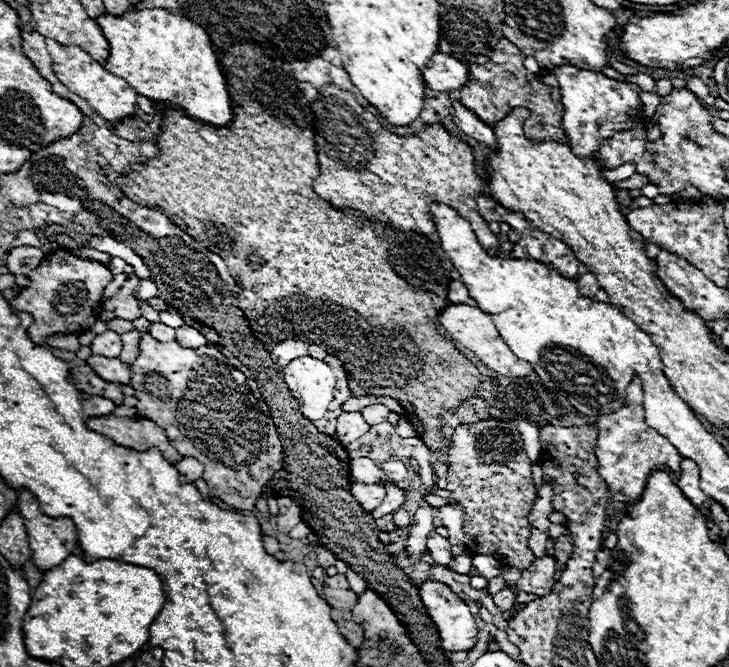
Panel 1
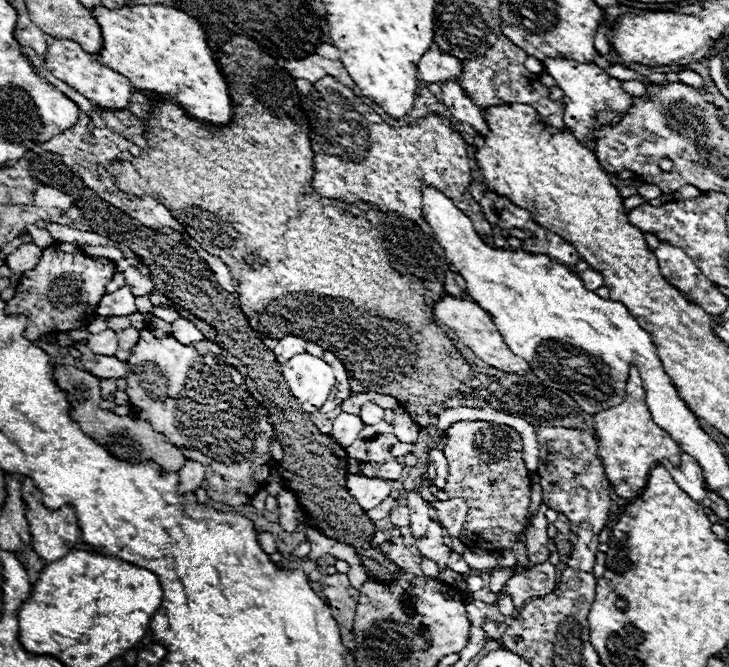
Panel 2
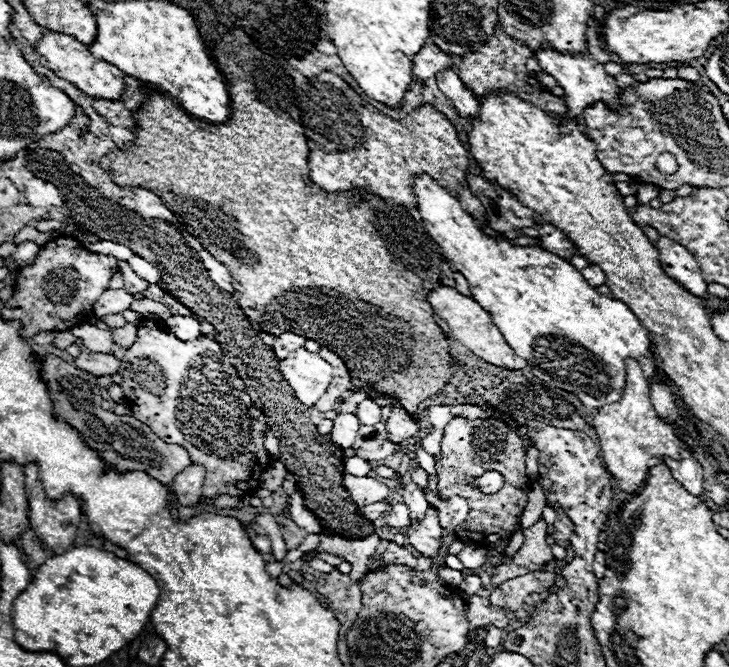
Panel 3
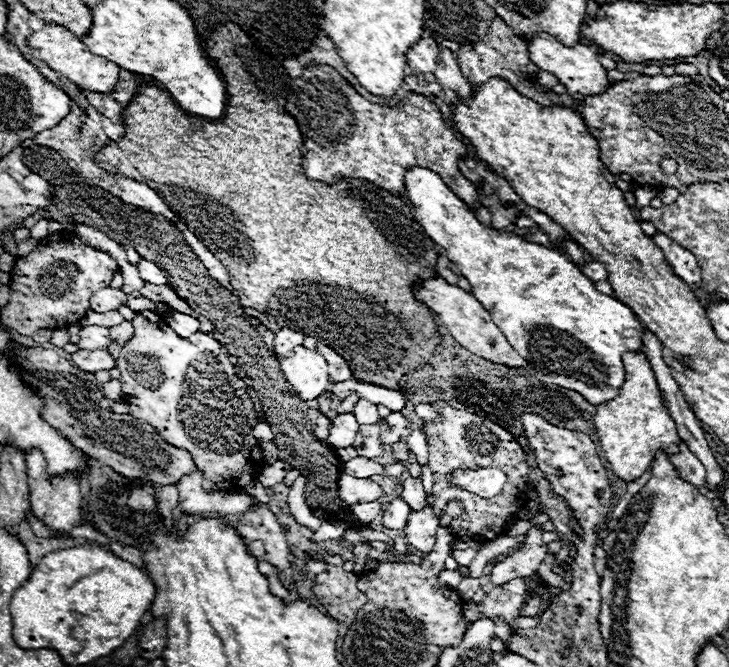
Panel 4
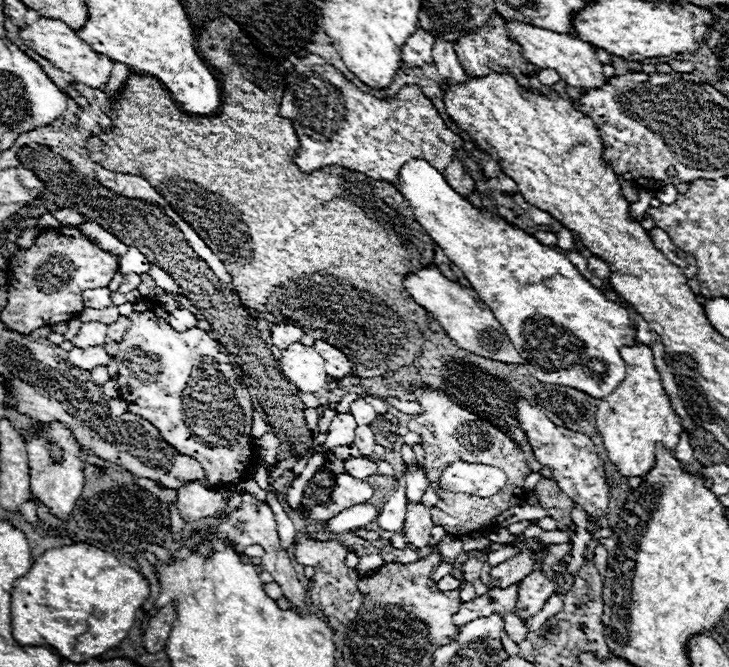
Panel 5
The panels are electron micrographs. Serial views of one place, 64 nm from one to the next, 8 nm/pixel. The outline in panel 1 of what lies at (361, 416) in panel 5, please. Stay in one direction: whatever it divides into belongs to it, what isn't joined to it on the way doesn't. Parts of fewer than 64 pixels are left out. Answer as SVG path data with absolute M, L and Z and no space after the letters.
M372 404L372 406L366 406L362 408L362 416L366 418L368 424L378 424L378 422L386 422L388 418L388 408L382 406L382 404Z

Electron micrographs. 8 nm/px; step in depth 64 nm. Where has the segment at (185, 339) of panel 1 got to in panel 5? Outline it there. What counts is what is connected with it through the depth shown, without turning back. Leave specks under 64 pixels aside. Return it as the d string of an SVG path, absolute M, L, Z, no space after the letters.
M176 308L168 314L166 322L170 322L170 326L174 326L174 330L188 330L190 326L196 326L196 318L194 314L190 314L184 308Z

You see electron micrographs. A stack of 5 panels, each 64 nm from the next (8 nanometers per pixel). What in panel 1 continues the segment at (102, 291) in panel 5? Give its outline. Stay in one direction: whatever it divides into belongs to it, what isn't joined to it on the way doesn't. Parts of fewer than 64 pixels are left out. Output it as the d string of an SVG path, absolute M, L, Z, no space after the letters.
M130 278L126 280L126 284L108 300L102 302L102 310L110 310L114 312L116 318L124 318L124 320L134 320L140 316L140 308L138 308L138 298L134 296L134 290L138 286L138 278Z

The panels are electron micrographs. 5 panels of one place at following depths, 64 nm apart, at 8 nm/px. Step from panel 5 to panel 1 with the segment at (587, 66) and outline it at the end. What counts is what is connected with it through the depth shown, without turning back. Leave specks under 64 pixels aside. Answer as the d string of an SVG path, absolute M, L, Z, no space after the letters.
M562 64L550 70L558 78L560 90L562 90L562 104L564 104L564 130L574 146L574 154L578 156L588 156L598 162L598 148L610 134L616 134L618 130L632 128L634 118L638 110L642 108L642 102L638 100L638 86L636 84L626 84L612 80L600 72L594 70L582 70L574 68L570 64Z

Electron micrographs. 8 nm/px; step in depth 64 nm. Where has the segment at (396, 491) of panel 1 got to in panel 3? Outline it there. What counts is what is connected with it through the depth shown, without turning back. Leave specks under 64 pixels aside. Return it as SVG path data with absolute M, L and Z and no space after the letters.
M382 501L359 508L359 513L360 516L364 516L366 520L376 520L376 518L380 518L384 512L388 512L390 508L390 504Z

